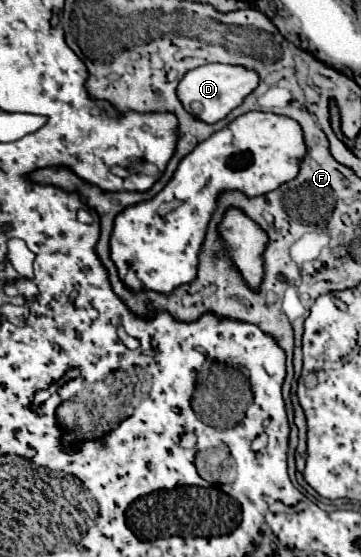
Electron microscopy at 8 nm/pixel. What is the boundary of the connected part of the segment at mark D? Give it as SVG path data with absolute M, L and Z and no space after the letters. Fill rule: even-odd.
M206 64L194 70L188 70L184 78L178 82L178 100L182 102L184 110L194 114L198 120L206 124L214 124L222 120L230 110L242 104L242 100L258 86L258 74L246 70L242 66L228 66L228 64Z

